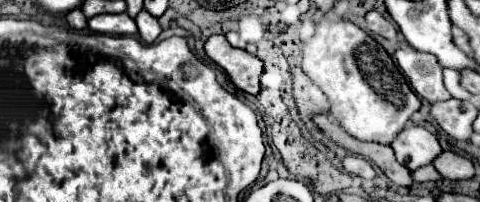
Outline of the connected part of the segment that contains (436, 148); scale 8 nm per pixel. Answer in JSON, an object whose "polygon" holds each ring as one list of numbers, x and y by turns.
{"polygon":[[416,125,404,127,394,137,390,147,394,149,398,163,408,167,410,171,432,163,434,155,442,153,442,147,440,147,438,139,434,137,434,133,430,133,424,127,416,127]]}

